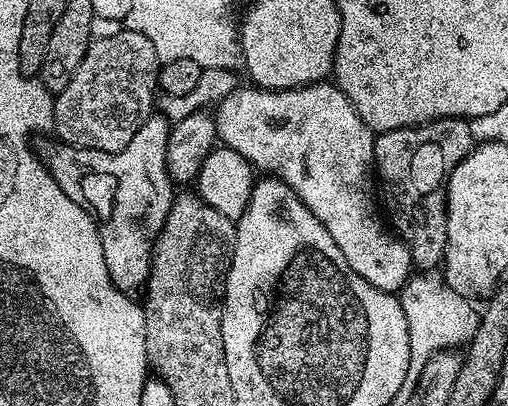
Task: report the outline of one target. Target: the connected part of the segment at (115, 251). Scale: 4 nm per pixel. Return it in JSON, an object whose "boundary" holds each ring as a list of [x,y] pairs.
{"boundary":[[[153,114],[145,120],[138,134],[130,138],[130,146],[126,146],[117,152],[103,152],[102,150],[90,150],[89,148],[75,148],[69,144],[48,144],[42,151],[42,159],[48,173],[55,178],[70,202],[78,202],[82,210],[92,213],[96,229],[102,238],[102,258],[106,258],[106,270],[112,279],[112,285],[118,290],[129,294],[136,294],[148,283],[148,272],[153,263],[153,241],[162,230],[162,226],[168,217],[168,211],[174,199],[174,181],[168,174],[166,166],[166,142],[168,141],[168,129],[170,120],[166,117]]]}

